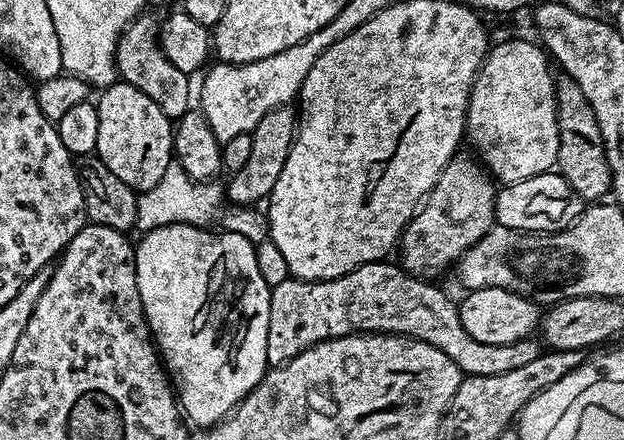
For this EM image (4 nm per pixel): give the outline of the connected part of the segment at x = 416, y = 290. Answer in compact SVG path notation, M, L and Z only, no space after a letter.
M391 261L366 263L336 279L308 281L289 277L271 289L267 362L271 365L287 363L321 341L356 333L394 333L419 339L434 350L443 351L445 357L456 363L464 376L509 373L509 369L518 369L541 354L540 340L535 337L528 337L509 345L481 345L481 341L473 341L473 337L465 333L465 325L461 325L456 300L454 298L451 300L441 288L434 287L431 283L434 282L418 275L410 275L402 266L395 264L394 267Z

